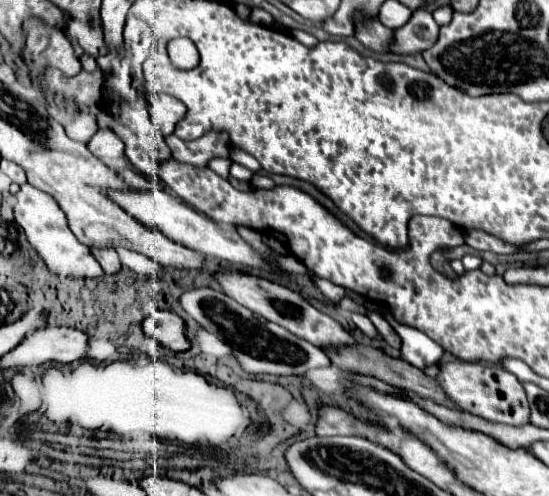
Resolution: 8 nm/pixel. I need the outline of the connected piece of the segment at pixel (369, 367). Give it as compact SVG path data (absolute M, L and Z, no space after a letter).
M357 345L357 347L347 347L347 349L343 349L343 351L333 351L333 353L327 353L329 355L329 359L331 359L331 363L335 365L335 367L339 367L341 371L351 371L351 373L359 373L359 375L369 375L369 377L375 377L375 379L381 379L381 381L385 381L385 383L391 383L391 385L395 385L395 387L403 387L403 389L411 389L411 391L415 391L415 393L419 393L421 397L429 397L429 399L435 399L435 401L439 401L439 403L443 403L443 405L447 405L447 407L453 407L453 409L459 409L459 407L455 407L453 403L449 403L447 399L445 399L445 393L439 389L439 385L437 385L437 381L435 379L431 379L431 377L427 377L423 371L419 371L417 367L407 367L405 365L405 361L401 361L401 359L393 359L393 357L389 357L389 355L385 355L383 351L379 351L379 349L373 349L373 347L365 347L365 345Z

